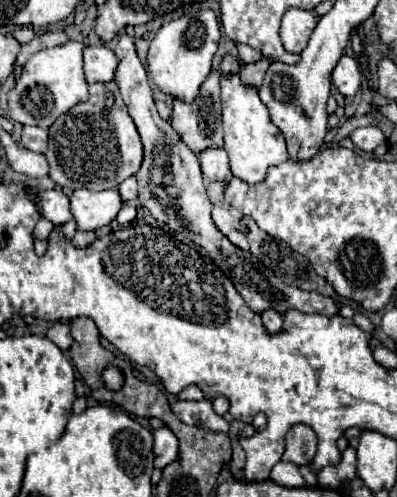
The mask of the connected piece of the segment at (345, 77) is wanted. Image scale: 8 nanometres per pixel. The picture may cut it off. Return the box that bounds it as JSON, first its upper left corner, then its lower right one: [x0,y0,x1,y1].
[333,55,361,97]

